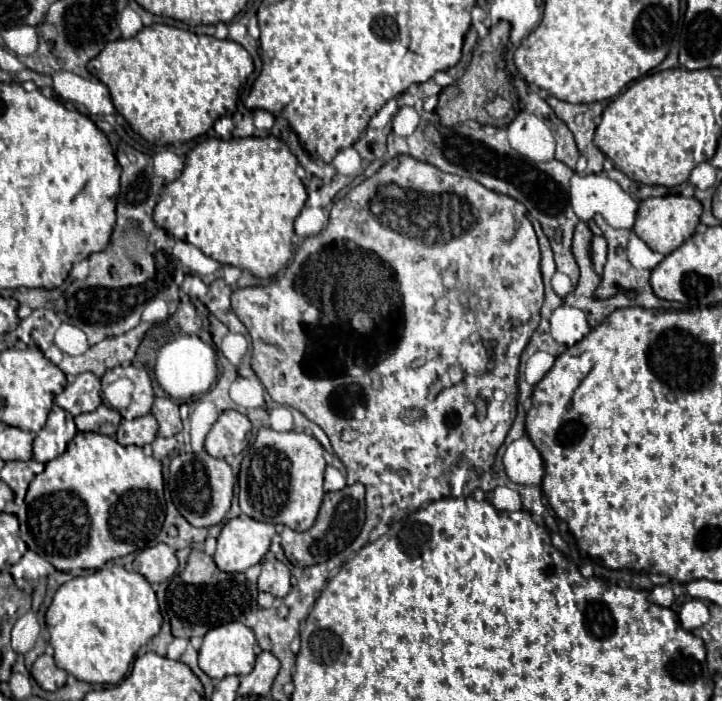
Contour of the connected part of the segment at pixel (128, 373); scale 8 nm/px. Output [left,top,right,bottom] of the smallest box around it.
[101,366,155,420]

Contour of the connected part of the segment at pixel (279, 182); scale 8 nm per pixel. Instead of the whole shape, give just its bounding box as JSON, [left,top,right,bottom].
[155,136,307,278]

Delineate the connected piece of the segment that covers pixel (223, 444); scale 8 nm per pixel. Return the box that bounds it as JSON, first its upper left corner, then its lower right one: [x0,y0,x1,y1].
[205,410,251,458]

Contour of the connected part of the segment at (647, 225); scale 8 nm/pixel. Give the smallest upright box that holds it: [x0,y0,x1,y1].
[633,194,701,254]

